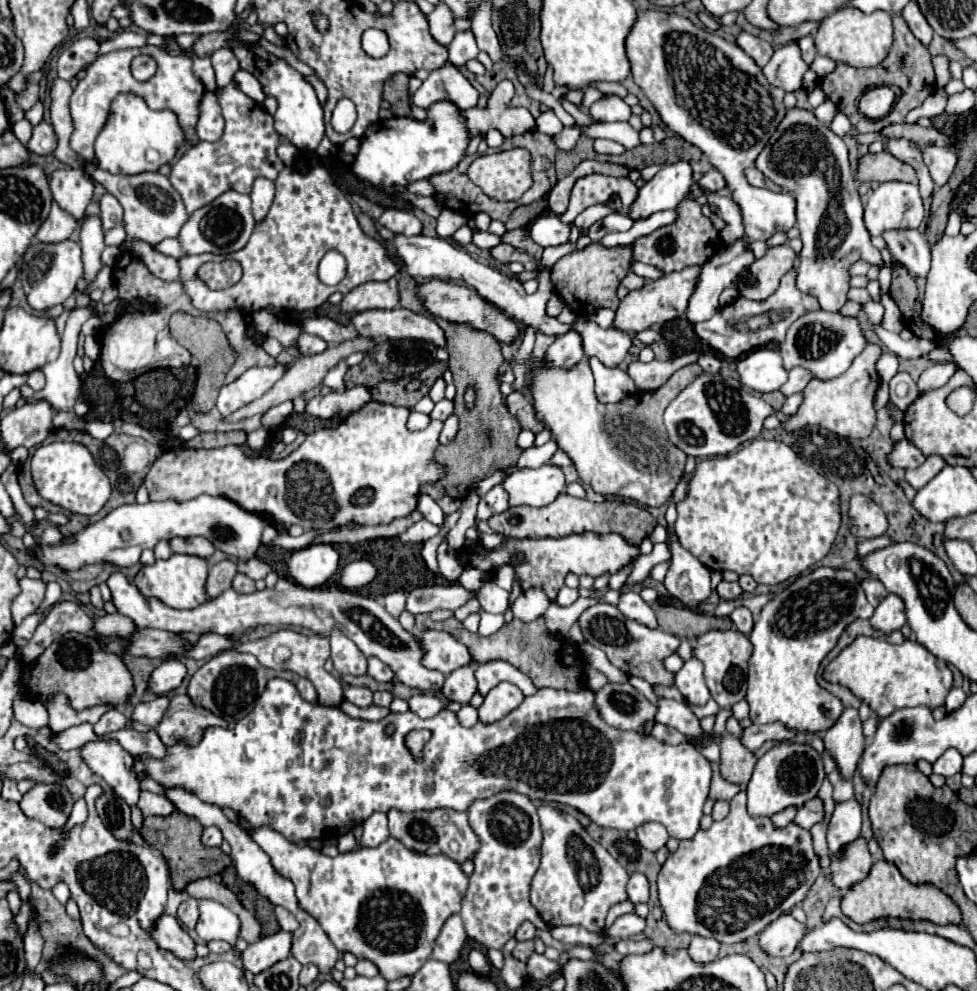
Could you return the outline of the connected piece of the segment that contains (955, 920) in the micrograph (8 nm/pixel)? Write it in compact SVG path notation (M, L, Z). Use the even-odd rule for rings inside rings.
M876 860L870 868L870 874L850 886L848 892L842 896L842 912L858 924L866 924L876 918L892 916L892 918L910 918L910 920L930 920L934 924L960 924L960 910L934 884L912 884L908 882L900 870L886 860Z

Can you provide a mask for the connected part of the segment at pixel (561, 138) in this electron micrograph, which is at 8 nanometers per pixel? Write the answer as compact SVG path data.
M564 128L560 134L554 136L554 144L558 150L572 150L578 142L578 136L580 136L580 128Z

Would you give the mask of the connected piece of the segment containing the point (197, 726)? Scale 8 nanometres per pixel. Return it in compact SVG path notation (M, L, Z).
M172 696L170 708L156 726L156 732L166 746L178 742L196 744L208 726L228 726L228 722L206 708L194 706L188 696Z

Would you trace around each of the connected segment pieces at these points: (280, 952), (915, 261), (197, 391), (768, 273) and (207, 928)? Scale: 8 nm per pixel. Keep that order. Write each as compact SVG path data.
M276 932L272 936L264 936L258 942L250 944L242 952L244 968L258 974L258 972L274 966L276 962L288 958L290 948L292 948L292 934L290 932Z
M886 230L882 236L884 236L886 246L894 254L894 260L898 264L906 266L906 270L914 278L926 278L926 274L930 270L930 244L926 242L924 234L920 234L918 230Z
M176 312L170 318L170 332L178 340L178 344L182 344L184 348L188 348L192 352L192 358L196 358L196 362L198 362L198 382L196 382L190 406L196 412L212 410L216 406L218 392L224 386L226 372L230 370L230 366L236 360L236 354L230 348L220 324L212 318L206 318L206 316L190 316L186 312Z
M772 246L762 258L738 276L738 290L748 300L764 300L776 292L780 278L792 270L796 260L794 250L784 246Z
M200 900L200 918L196 924L196 932L204 942L226 940L233 949L236 949L238 930L240 920L232 910L214 900Z

